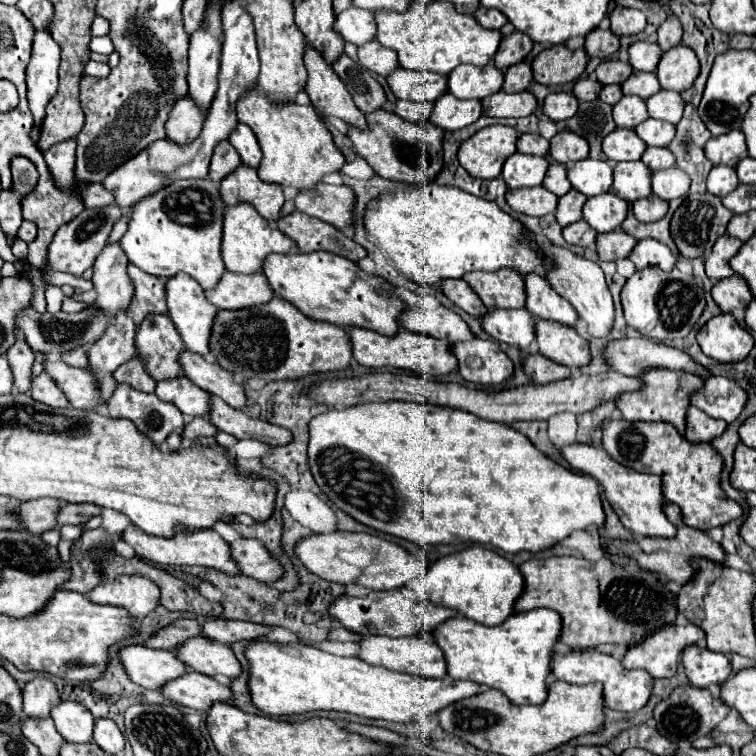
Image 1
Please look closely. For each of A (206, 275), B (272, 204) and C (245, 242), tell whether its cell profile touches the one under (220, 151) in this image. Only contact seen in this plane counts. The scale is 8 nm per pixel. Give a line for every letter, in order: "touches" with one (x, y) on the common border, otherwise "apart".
A: touches (212, 180)
B: touches (229, 172)
C: apart

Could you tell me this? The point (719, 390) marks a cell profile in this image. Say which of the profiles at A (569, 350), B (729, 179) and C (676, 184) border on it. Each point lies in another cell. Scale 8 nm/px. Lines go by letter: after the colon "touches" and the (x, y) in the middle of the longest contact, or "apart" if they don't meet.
A: apart
B: apart
C: apart

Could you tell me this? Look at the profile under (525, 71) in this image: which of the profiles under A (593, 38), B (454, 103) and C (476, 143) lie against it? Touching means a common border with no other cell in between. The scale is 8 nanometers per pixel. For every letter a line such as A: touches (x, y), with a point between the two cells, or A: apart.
A: apart
B: apart
C: apart

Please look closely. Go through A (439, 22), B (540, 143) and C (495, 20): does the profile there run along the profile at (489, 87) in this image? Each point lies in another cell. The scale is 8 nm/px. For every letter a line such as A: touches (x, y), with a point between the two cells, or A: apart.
A: touches (470, 64)
B: apart
C: apart

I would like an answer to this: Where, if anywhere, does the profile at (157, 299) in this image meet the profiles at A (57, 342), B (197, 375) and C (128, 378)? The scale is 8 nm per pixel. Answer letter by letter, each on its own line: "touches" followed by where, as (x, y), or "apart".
A: touches (132, 286)
B: apart
C: apart

